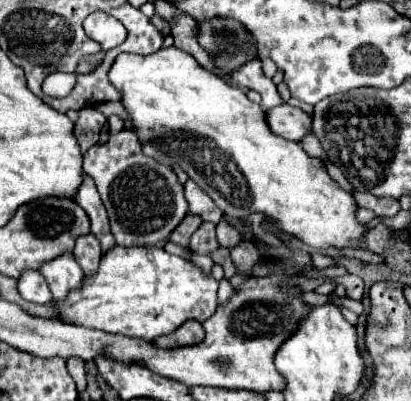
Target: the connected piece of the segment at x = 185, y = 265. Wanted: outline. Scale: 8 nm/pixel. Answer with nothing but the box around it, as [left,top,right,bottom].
[55,245,217,341]

